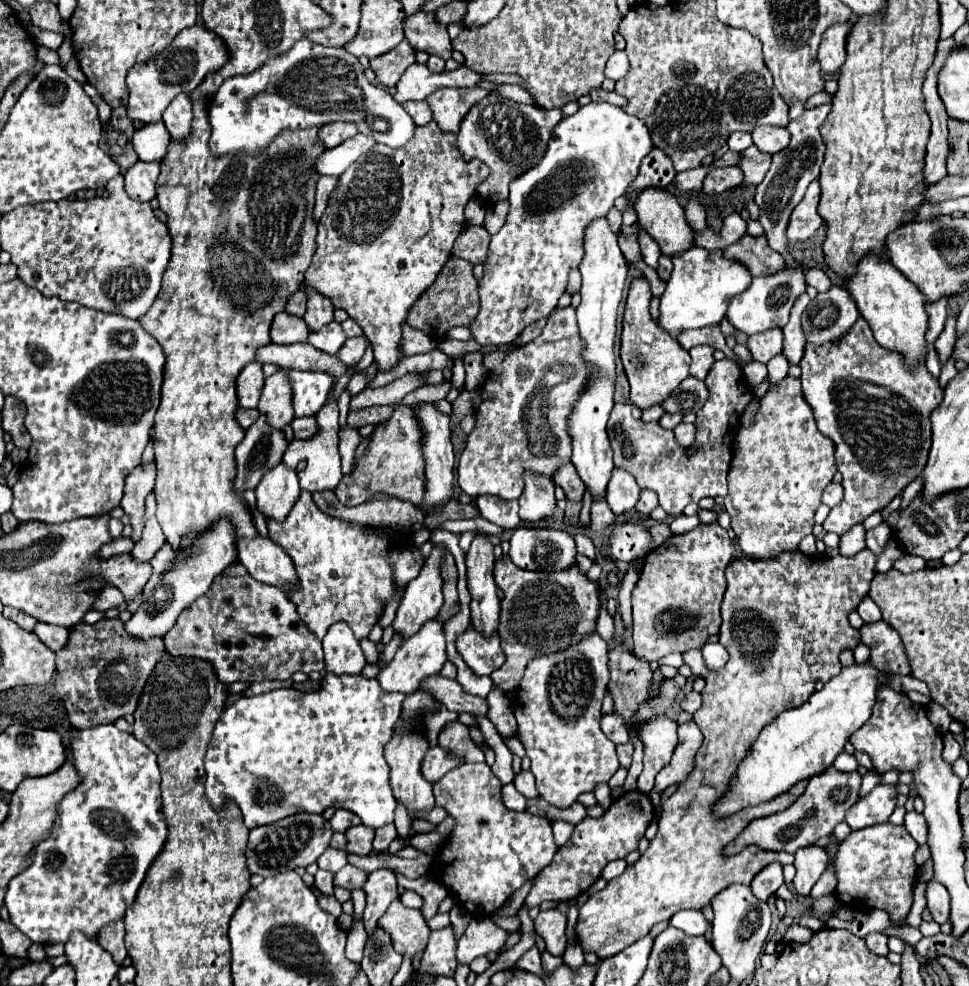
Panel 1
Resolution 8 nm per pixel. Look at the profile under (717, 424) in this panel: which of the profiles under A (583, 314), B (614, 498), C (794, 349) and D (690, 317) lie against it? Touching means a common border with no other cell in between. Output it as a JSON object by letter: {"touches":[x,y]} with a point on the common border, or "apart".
{"A":{"touches":[607,434]},"B":{"touches":[630,474]},"C":"apart","D":"apart"}

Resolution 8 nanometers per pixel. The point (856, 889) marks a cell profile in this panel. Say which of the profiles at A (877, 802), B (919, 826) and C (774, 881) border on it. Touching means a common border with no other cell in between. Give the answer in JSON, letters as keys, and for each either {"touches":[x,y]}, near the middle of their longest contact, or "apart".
{"A":{"touches":[869,826]},"B":{"touches":[910,834]},"C":"apart"}

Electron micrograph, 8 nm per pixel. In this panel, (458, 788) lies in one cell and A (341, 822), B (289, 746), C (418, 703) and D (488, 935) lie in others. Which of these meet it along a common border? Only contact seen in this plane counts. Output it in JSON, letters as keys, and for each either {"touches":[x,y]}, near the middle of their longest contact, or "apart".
{"A":"apart","B":"apart","C":{"touches":[433,795]},"D":{"touches":[482,916]}}

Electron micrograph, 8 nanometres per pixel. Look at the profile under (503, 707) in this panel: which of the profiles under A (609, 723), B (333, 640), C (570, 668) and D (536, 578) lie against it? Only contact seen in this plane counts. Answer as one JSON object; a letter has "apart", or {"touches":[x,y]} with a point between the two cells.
{"A":"apart","B":"apart","C":{"touches":[514,716]},"D":{"touches":[500,688]}}

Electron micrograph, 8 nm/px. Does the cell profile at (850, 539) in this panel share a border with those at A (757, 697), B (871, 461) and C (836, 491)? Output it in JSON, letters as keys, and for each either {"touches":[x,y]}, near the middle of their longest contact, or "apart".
{"A":{"touches":[852,556]},"B":{"touches":[850,528]},"C":"apart"}

